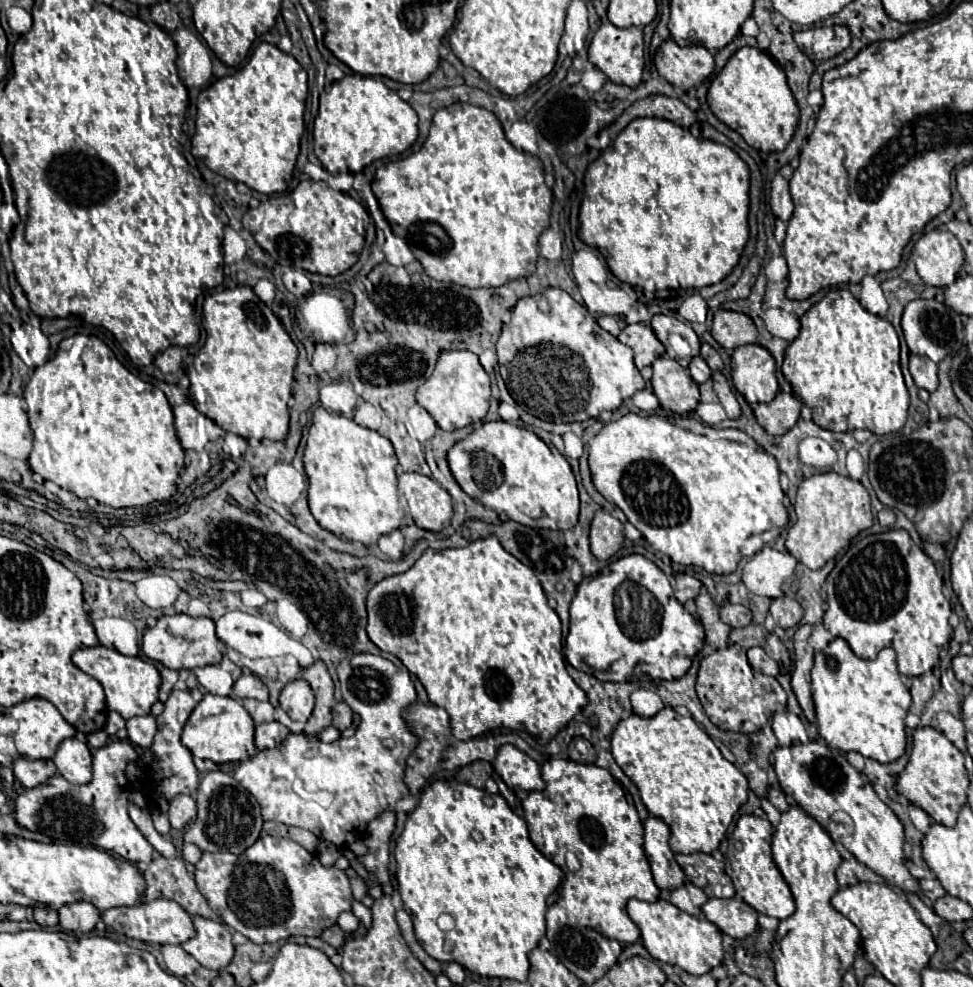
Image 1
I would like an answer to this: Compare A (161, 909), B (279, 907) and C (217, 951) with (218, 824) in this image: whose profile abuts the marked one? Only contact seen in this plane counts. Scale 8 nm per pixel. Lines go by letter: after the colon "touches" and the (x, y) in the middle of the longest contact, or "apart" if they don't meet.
A: apart
B: touches (230, 851)
C: apart

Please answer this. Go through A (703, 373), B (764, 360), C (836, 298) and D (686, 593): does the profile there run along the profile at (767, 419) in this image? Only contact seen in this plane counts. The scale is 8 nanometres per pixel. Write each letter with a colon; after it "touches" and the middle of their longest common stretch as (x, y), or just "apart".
A: apart
B: touches (766, 402)
C: touches (798, 397)
D: apart

